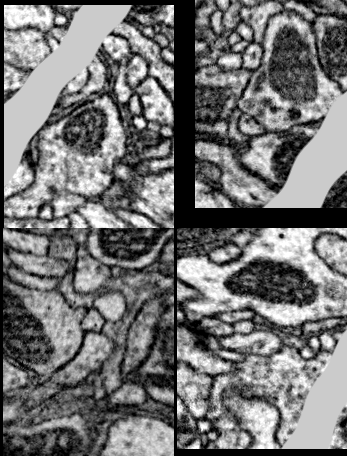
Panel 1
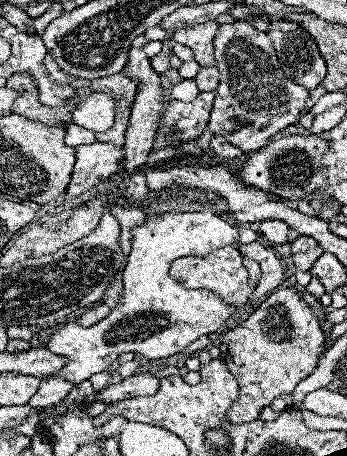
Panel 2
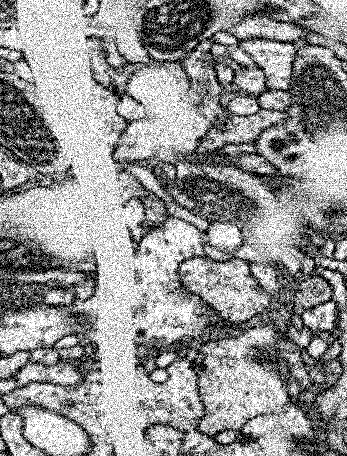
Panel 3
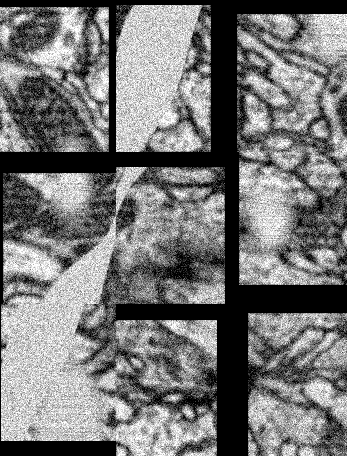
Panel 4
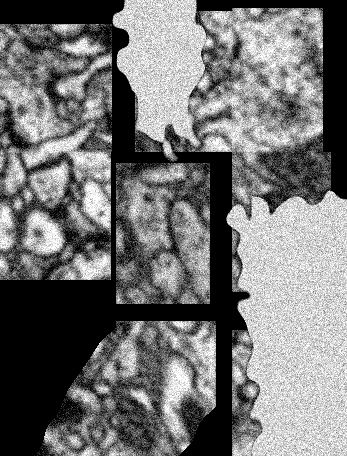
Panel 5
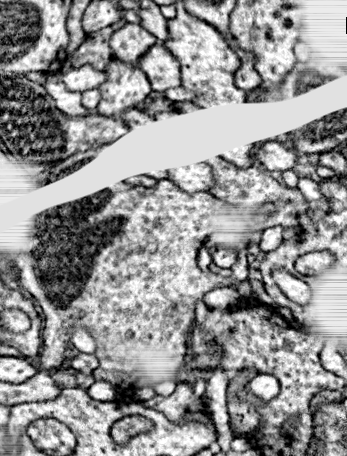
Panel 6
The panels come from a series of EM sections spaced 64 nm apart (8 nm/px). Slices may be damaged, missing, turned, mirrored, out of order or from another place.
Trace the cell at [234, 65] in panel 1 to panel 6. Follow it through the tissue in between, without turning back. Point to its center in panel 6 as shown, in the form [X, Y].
[177, 94]

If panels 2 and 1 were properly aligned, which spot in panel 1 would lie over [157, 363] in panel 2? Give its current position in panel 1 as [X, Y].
[279, 327]

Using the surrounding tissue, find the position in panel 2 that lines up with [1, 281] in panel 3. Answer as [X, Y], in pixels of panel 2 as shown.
[35, 324]

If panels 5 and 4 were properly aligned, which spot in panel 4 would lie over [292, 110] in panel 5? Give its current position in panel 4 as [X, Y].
[164, 273]

